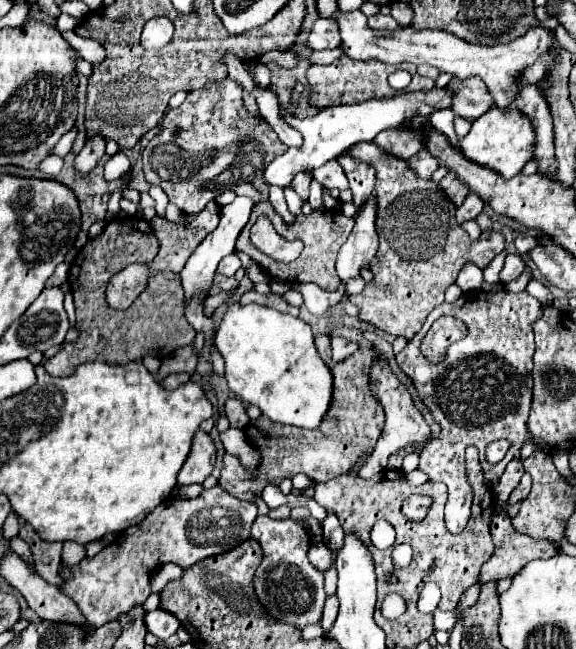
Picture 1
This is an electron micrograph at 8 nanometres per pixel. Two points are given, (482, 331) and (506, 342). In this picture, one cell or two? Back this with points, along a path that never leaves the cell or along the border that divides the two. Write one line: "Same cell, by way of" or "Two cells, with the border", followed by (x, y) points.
Same cell, by way of (495, 334)

